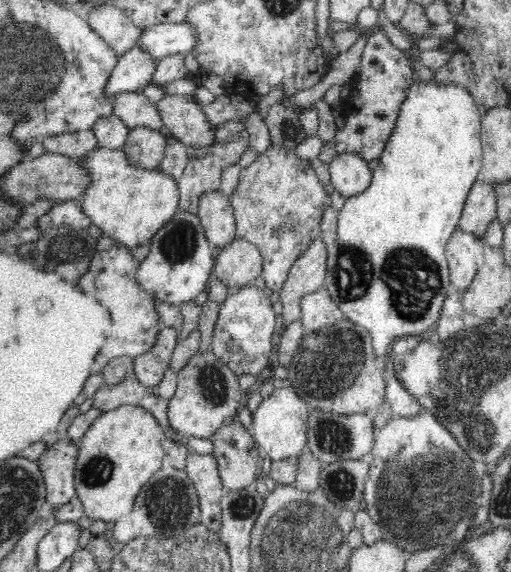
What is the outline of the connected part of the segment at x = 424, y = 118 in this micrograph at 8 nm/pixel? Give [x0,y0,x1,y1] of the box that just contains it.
[323,77,483,356]

